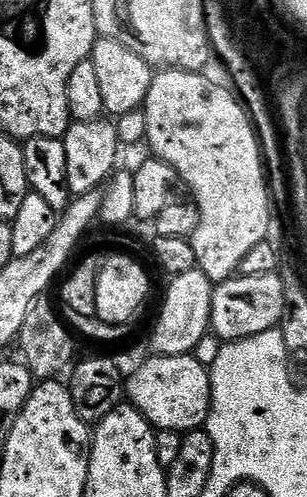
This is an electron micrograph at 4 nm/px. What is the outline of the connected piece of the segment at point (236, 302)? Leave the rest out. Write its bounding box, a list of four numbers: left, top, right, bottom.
[209,274,284,341]

